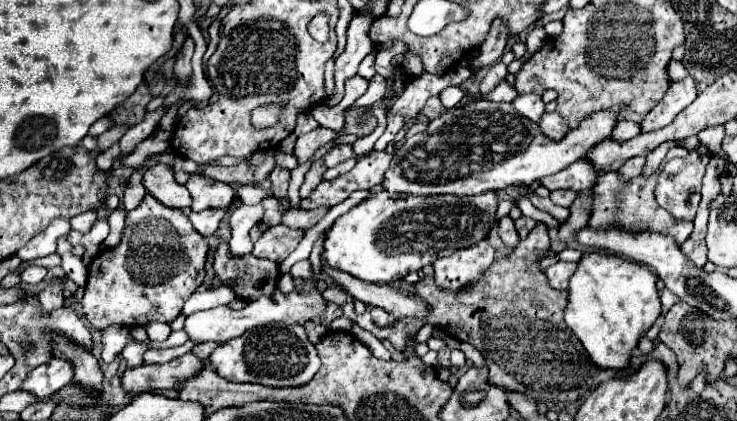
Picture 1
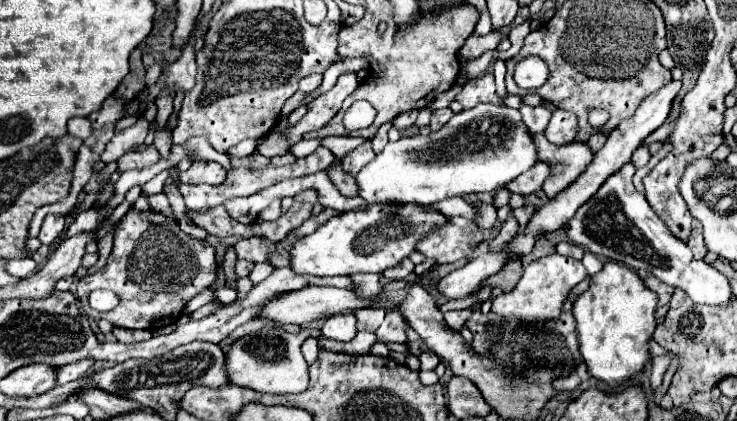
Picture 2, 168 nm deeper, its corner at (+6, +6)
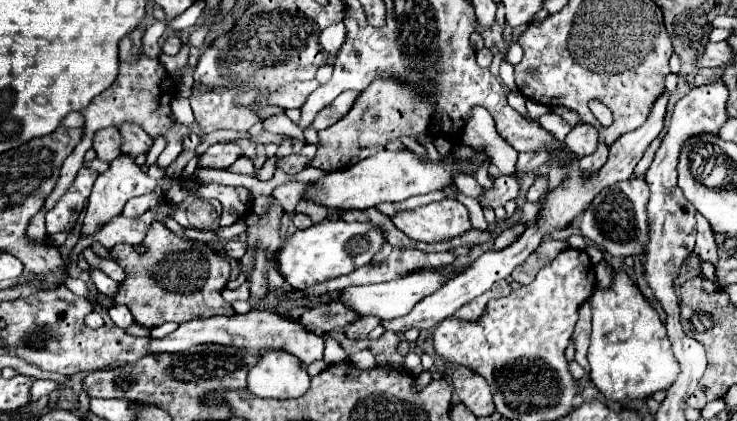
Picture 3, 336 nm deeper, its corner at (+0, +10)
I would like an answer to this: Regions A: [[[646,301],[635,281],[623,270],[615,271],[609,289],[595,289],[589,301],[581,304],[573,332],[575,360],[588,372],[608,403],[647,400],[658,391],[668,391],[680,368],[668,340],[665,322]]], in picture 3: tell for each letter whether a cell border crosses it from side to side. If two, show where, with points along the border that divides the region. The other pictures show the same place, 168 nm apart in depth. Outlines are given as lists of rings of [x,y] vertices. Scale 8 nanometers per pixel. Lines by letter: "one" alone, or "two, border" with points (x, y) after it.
A: two, border (589, 301), (591, 320), (590, 342), (586, 352), (588, 371)

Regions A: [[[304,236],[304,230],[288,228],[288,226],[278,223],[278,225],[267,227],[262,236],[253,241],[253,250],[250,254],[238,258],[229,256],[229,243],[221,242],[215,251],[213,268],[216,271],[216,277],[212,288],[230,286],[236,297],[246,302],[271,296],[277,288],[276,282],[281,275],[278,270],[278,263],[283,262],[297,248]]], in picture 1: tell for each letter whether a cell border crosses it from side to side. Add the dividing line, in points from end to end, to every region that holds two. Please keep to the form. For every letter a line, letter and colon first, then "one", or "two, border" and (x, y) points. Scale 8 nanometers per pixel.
A: two, border (251, 253), (258, 258), (264, 258), (277, 263)

